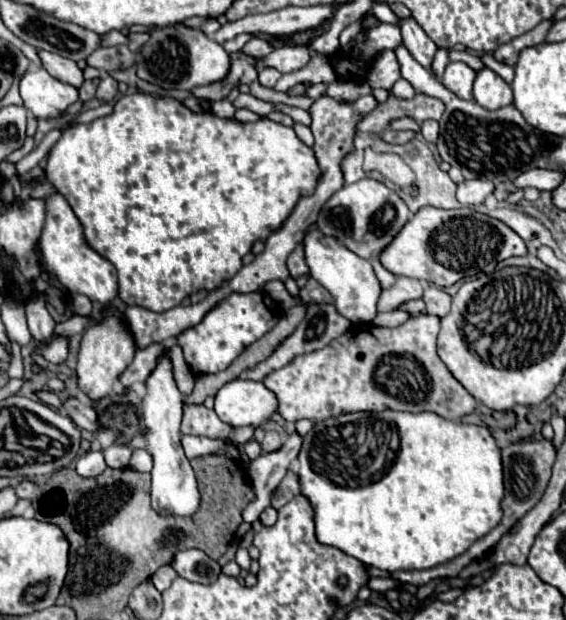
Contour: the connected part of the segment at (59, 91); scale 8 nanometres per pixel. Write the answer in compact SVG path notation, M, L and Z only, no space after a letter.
M42 67L38 71L26 71L20 81L20 95L24 107L32 111L36 119L58 119L78 101L76 87L54 79Z

